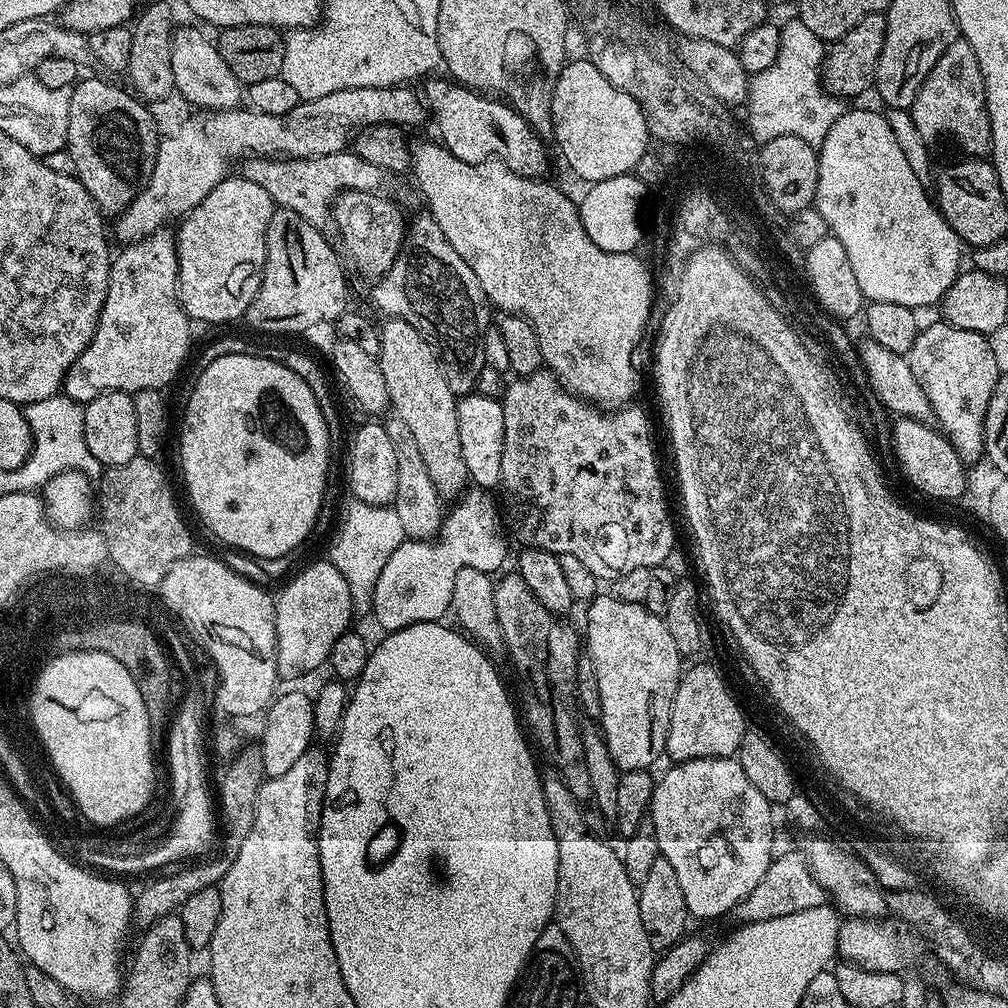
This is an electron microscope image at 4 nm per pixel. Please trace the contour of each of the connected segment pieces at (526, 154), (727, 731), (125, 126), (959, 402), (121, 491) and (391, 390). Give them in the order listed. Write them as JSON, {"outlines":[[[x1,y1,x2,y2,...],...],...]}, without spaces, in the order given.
{"outlines":[[[448,78,431,80,427,81,429,84,422,91,422,96,430,109,430,120,432,116,436,123,439,143,447,148,450,155,462,162,487,164,493,159,492,152,496,152,495,159,511,172,533,178,545,175,548,152,540,141,543,139,503,99,489,98]],[[700,664,681,675,670,714,666,749,669,761,723,760,735,757,740,751,745,731,744,712,740,709,739,702,732,697,732,692,718,669]],[[81,79,71,89,66,156,72,159,73,169,71,168,71,171,76,179,82,182,82,186,88,191,90,198,94,198,101,213,115,218,121,212,125,212,130,206,130,202,134,202,140,191,148,185,148,179,154,170,158,147,156,124,152,121,151,114,144,109,147,107,131,91,123,92,118,85,107,84,104,80,83,80]],[[947,322,939,323,929,328,927,325,917,336,910,353,910,363,914,378,918,378,930,402,935,423,965,465,972,466,979,456,981,459,985,455,984,419,1002,365,996,361,996,352,988,345,987,335,955,328]],[[137,454,122,466,105,467,98,480,98,528,104,534,111,563,124,564,144,584,152,584,168,560,184,559,193,551,192,536,180,517,172,484,156,463]],[[395,318,385,319,385,324,379,325,380,351,378,359,380,369,386,378,389,405,394,409,395,415,406,422,410,435,414,437,414,446,418,446,418,454,426,464,426,474,434,484,434,490,441,498,459,497,469,487,470,481,466,470,466,461,462,458,462,442,458,438,458,410,456,409,457,397,450,390,446,369,440,362,435,350,410,326,410,322]]]}

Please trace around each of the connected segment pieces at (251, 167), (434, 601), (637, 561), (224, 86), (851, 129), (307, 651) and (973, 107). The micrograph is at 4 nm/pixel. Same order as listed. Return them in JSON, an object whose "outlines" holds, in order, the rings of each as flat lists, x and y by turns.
{"outlines":[[[351,150,325,156,305,156,303,160,248,158,243,164,242,174,250,182,258,182,258,186,262,186,266,194,270,194,273,205,294,210,294,214,317,226,329,223,333,203,341,190,376,192,379,184,386,179,383,168,370,166,370,162,358,158]],[[405,540,383,566,383,574,375,584,375,594,370,605,383,631,396,632,420,623,435,623,444,618,451,607,454,577,456,574,424,572,424,546,427,540]],[[547,370,522,376,513,381,513,384,511,381,505,387,502,397,504,441,502,442,502,478,498,485,502,512,511,535,516,535,521,540,521,545,529,548,541,548,547,552,555,552,557,556,574,554,574,558,579,558,589,568,590,574,605,582,611,582,630,570,661,567,676,544,676,532,672,529,672,516,668,513,668,496,664,493,664,480,660,477,660,464,656,461,656,448,652,445,652,424,648,421,647,414,642,409,636,408,637,406,625,406,611,414,601,414,595,407,590,406,588,401,573,396,561,384,560,379]],[[192,26,177,27,173,31,171,70,174,73,175,91,190,103,204,108,202,110,228,111,241,105,244,90,240,80,227,66,219,47]],[[868,108,841,111,834,126,830,126,830,134,819,144,818,155,814,207,822,214,829,233,846,246,846,258,850,258,850,267,854,269,854,278,858,278,858,286,862,286,865,301,898,302,898,306,913,310,937,305,962,271,962,241,946,222,929,189,910,170,910,162,906,162,894,130,890,130,887,115,879,116]],[[324,558,306,567,275,599,276,606,276,671,281,677,297,676,303,678,323,669,328,663,330,649,343,632,349,631,354,613,349,586,338,568]],[[957,38,945,50,942,58,938,58,938,62,924,79,910,111,914,126,918,126,918,134,924,141,933,142,939,136,949,136,956,140,957,146,965,152,965,157,984,158,992,150,990,118,985,106,986,94,978,58,974,58,974,50,968,40]]]}

